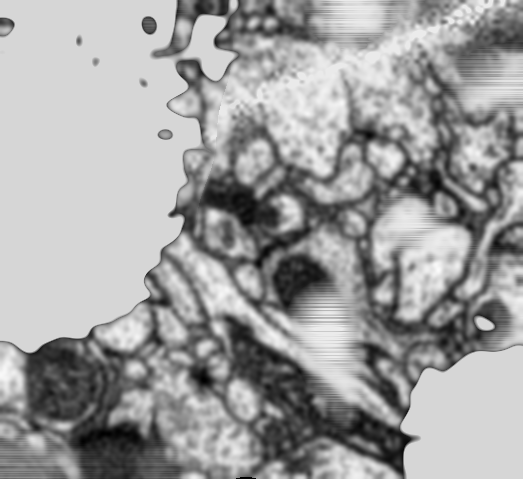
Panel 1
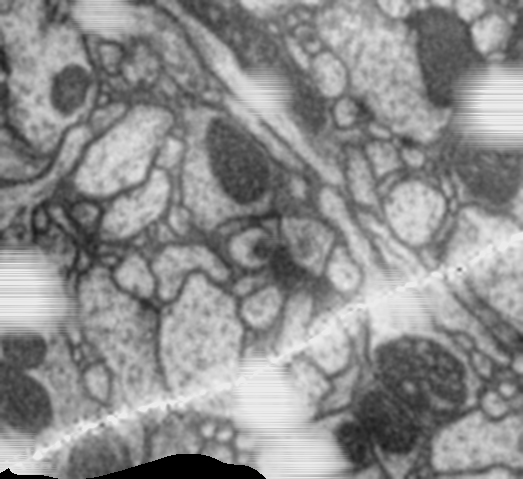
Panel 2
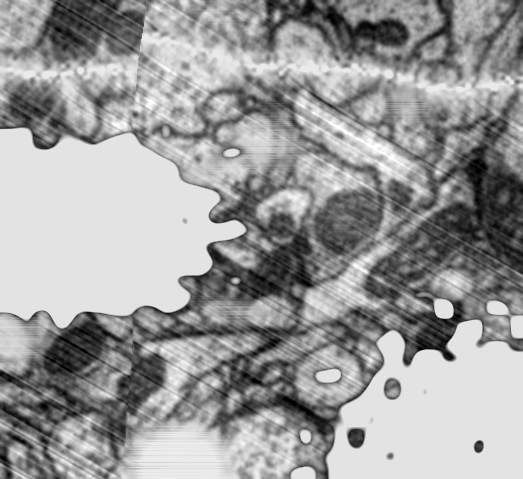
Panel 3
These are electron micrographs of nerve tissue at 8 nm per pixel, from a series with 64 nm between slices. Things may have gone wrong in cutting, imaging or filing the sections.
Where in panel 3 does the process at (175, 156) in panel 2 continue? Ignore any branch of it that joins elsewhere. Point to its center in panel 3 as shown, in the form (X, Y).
(372, 107)

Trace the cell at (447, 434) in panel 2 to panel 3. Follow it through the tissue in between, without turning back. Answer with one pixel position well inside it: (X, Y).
(80, 447)

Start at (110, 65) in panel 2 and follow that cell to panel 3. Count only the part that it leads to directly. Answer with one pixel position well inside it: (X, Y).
(434, 50)

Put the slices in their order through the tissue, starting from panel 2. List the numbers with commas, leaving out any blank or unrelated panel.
2, 1, 3

